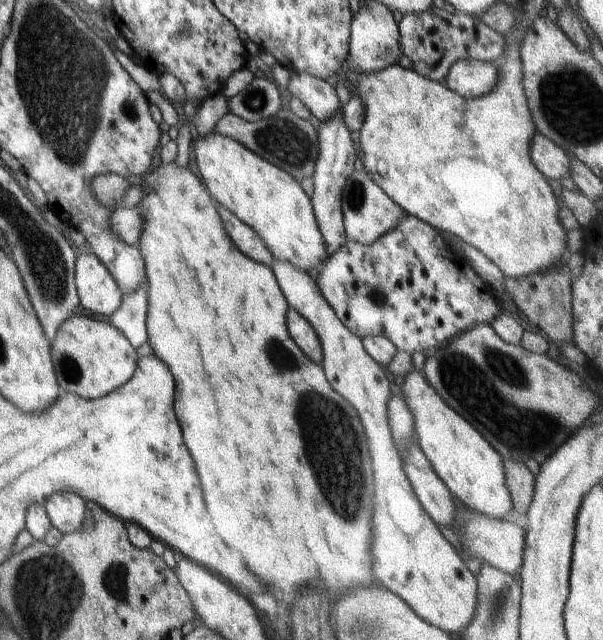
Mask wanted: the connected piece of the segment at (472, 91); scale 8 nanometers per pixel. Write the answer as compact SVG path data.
M464 59L450 67L444 85L466 99L482 97L496 89L498 74L497 67L491 62Z

